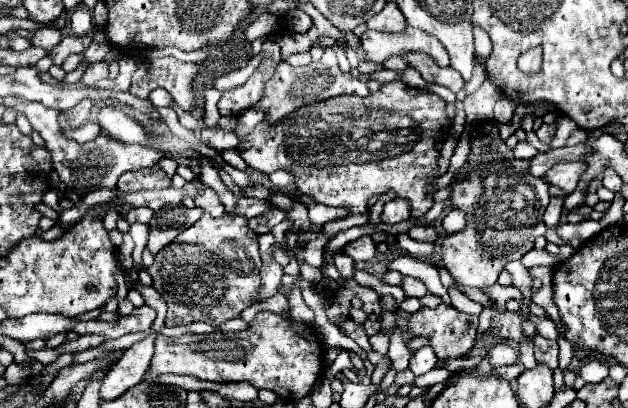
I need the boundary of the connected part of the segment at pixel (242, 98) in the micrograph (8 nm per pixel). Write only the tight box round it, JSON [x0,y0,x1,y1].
[219,40,281,114]

